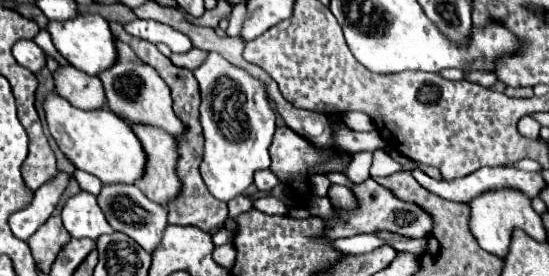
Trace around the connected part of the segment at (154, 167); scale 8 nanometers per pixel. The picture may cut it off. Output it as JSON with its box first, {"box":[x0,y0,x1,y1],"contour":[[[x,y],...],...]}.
{"box":[130,125,182,205],"contour":[[[130,125],[140,137],[144,151],[148,153],[148,169],[144,177],[136,183],[140,191],[162,205],[168,205],[170,199],[176,199],[182,191],[182,183],[176,173],[178,149],[176,139],[168,137],[162,129],[152,129],[146,125]]]}

